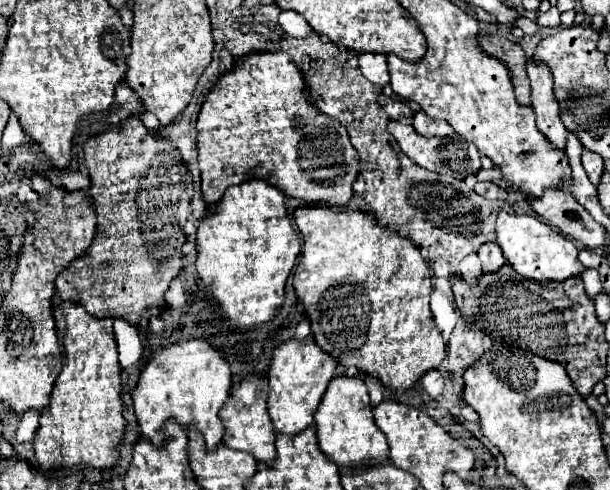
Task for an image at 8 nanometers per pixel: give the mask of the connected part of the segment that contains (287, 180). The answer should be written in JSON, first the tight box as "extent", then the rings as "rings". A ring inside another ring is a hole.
{"extent":[198,54,360,208],"rings":[[[250,54],[234,70],[226,72],[220,82],[206,96],[200,116],[198,116],[198,166],[202,178],[202,200],[214,206],[222,200],[228,186],[244,184],[248,180],[260,178],[282,190],[290,198],[298,198],[312,204],[326,204],[330,208],[344,208],[352,198],[352,184],[360,172],[360,158],[350,144],[346,128],[318,112],[304,90],[304,80],[292,56],[288,54]]]}

